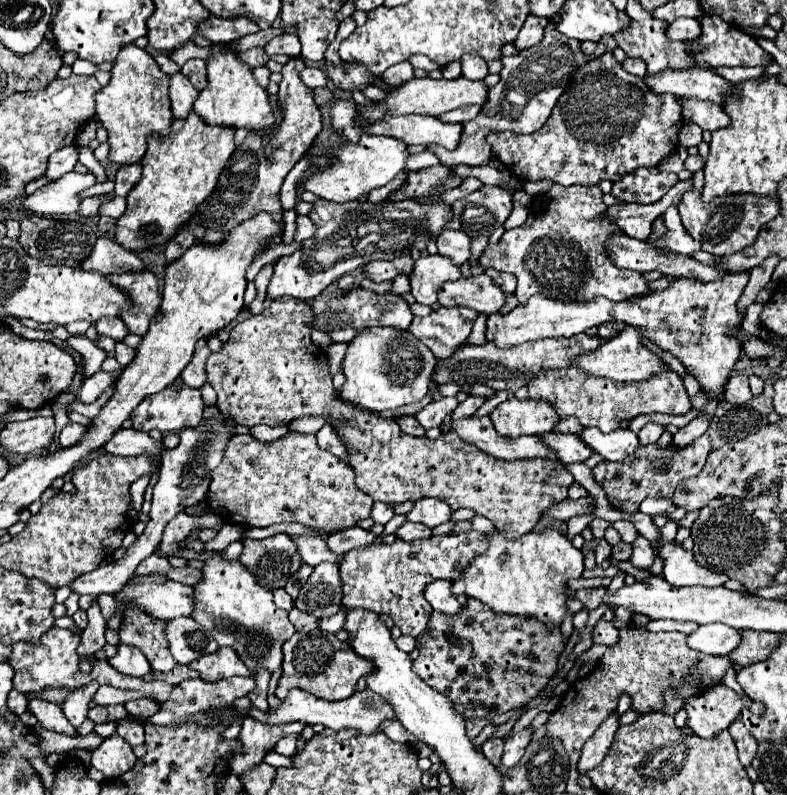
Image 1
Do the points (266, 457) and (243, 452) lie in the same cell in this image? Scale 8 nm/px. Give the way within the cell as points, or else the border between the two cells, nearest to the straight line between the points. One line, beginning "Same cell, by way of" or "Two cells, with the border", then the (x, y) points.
Same cell, by way of (255, 461)

